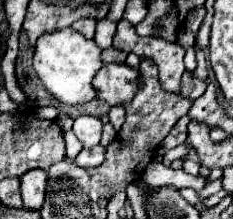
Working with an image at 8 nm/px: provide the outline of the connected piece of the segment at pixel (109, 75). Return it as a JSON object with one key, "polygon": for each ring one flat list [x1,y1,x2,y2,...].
{"polygon":[[105,64,93,80,99,100,111,106,131,102,141,90,141,72,129,64]]}

